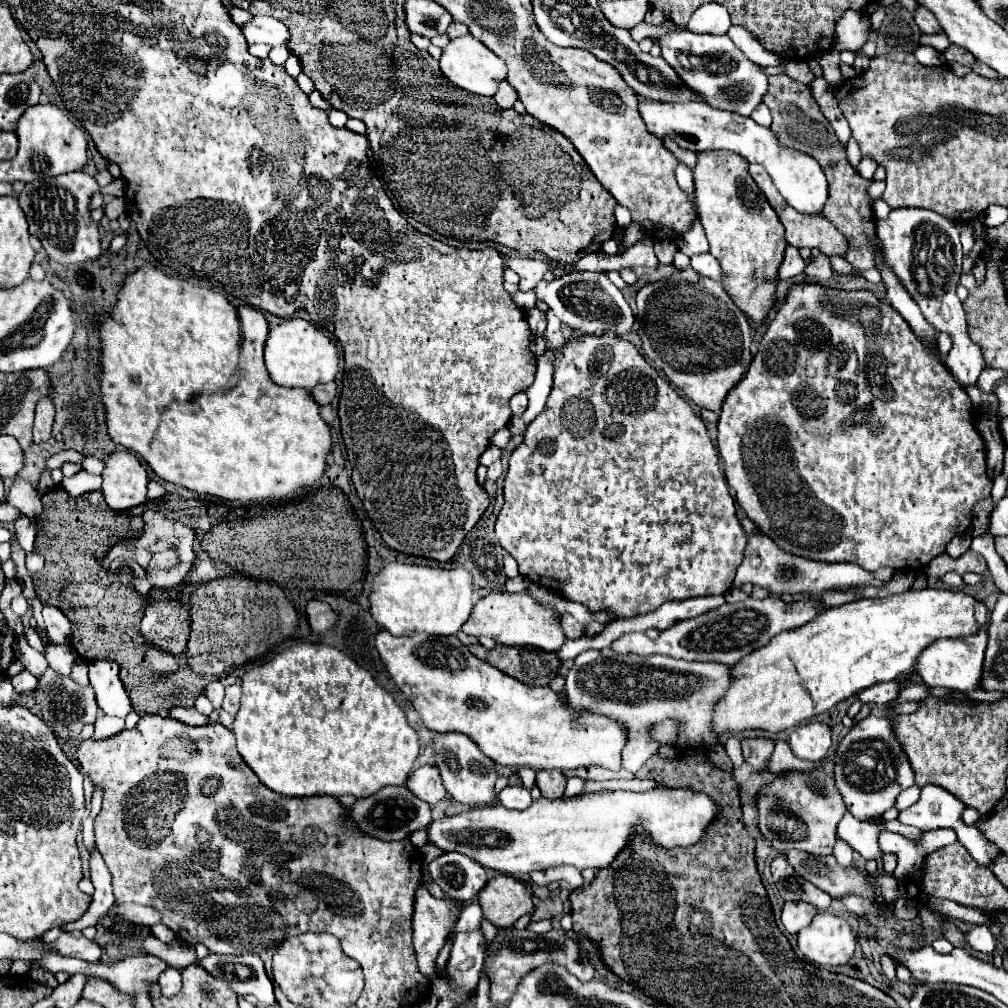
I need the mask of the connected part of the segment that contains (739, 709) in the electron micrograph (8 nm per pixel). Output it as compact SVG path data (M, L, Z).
M925 587L919 591L905 591L901 595L887 595L883 599L859 599L831 607L799 629L781 631L777 639L771 639L765 647L745 655L741 663L735 663L731 667L729 689L713 707L711 731L717 739L747 729L761 729L771 733L785 731L829 711L839 701L845 701L875 683L895 681L899 675L911 673L917 665L917 655L921 655L921 651L929 647L929 643L935 643L937 639L975 635L983 625L987 625L985 603L955 589Z

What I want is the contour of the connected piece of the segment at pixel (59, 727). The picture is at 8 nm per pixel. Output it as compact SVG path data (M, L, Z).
M49 667L49 669L45 671L45 675L39 679L37 691L35 691L33 695L35 695L37 707L41 709L43 721L45 721L61 739L67 739L67 737L79 739L79 733L81 733L83 725L95 723L95 717L97 717L99 707L97 707L97 703L95 703L93 689L91 689L91 687L81 689L73 679L61 679L51 667Z

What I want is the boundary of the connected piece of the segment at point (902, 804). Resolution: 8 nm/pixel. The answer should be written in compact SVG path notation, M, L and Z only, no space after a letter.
M913 785L913 787L909 787L909 789L903 789L903 791L899 793L899 797L897 797L895 807L897 807L899 811L903 811L903 809L915 805L915 803L919 801L919 795L921 795L921 789L919 789L917 785Z

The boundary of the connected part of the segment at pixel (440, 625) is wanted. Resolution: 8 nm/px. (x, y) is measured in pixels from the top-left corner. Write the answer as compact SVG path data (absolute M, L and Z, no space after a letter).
M393 562L383 567L371 583L371 617L393 635L455 635L473 609L473 581L465 569L429 567Z

